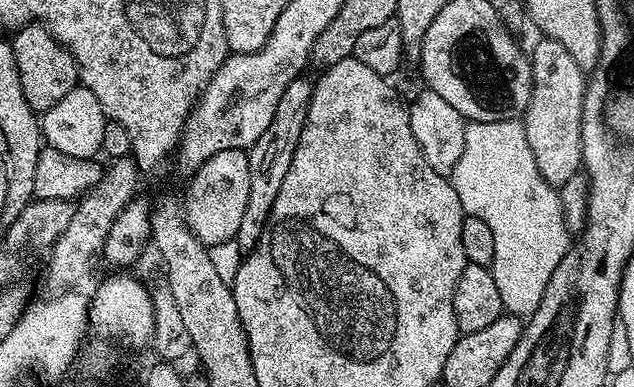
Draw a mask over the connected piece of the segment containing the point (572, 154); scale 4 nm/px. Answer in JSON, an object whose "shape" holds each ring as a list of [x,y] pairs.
{"shape":[[[540,38],[530,48],[532,61],[532,101],[524,111],[522,123],[526,130],[526,142],[534,150],[534,162],[538,162],[538,174],[546,182],[559,186],[570,182],[582,168],[582,106],[588,85],[586,73],[574,62],[570,50],[562,42]]]}

